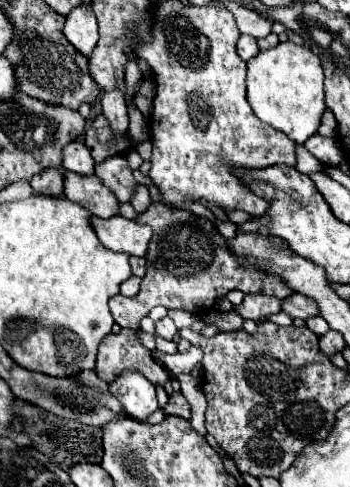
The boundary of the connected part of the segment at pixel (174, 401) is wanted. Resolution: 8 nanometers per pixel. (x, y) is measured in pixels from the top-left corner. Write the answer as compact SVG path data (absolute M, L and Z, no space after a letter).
M174 392L168 398L168 404L162 410L164 410L164 414L174 414L174 416L180 416L180 418L186 418L186 420L190 418L190 404L182 396L182 392Z

